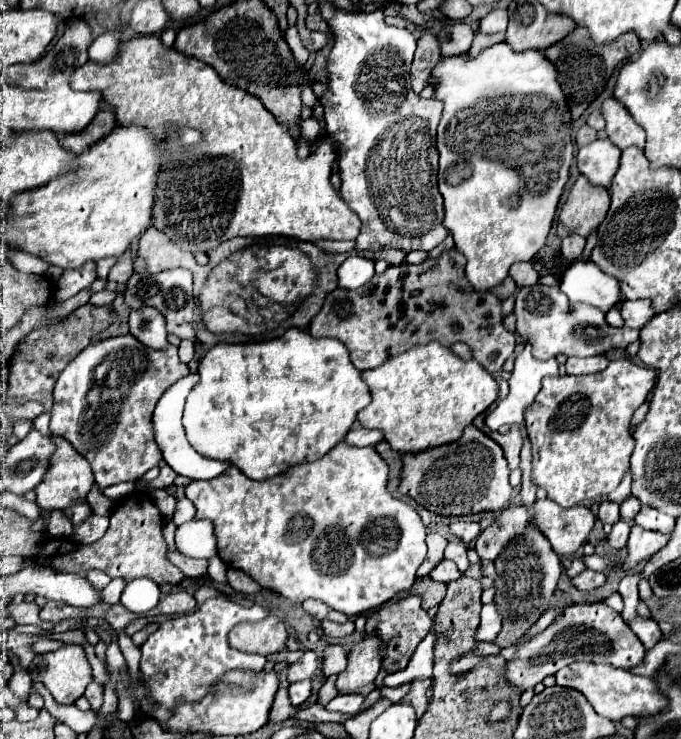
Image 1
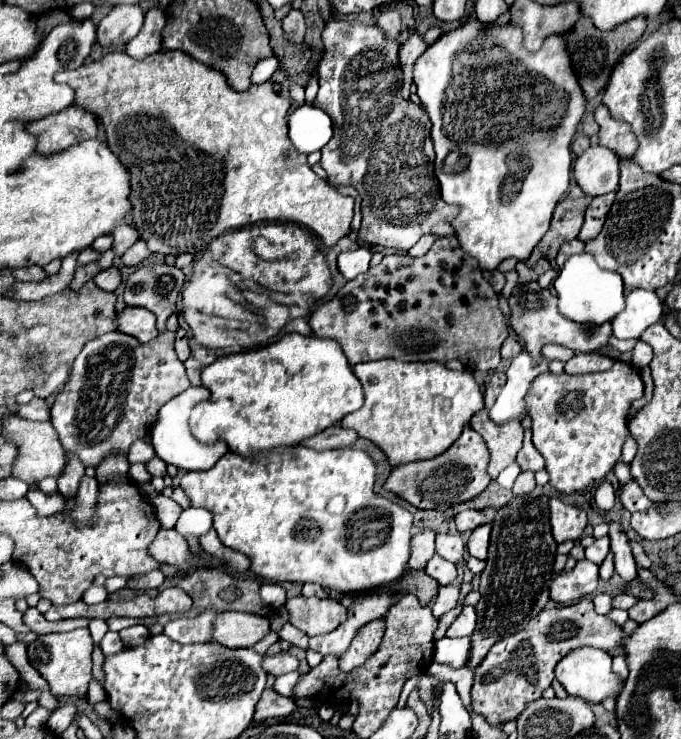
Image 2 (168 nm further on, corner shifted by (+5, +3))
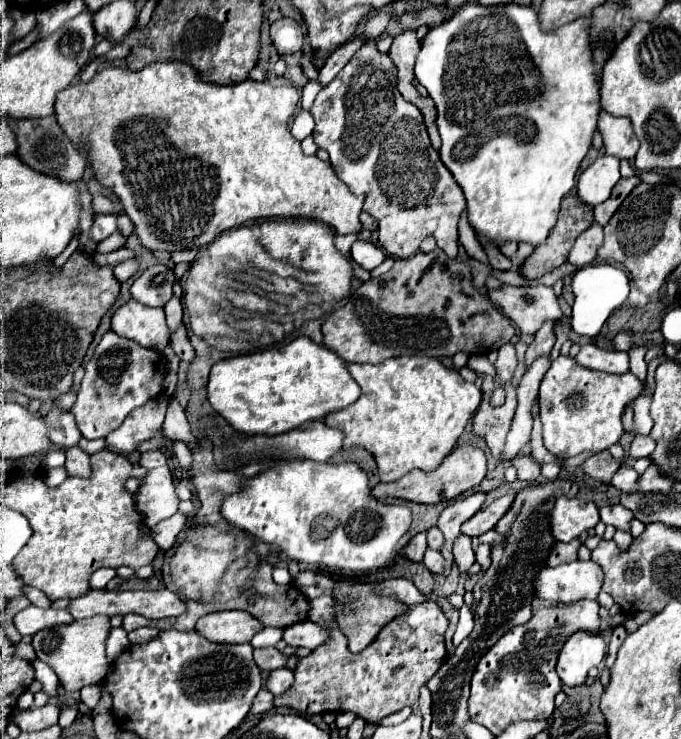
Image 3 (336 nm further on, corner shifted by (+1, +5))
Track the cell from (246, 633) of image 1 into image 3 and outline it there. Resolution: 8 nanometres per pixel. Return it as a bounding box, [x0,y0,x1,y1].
[197,610,263,644]

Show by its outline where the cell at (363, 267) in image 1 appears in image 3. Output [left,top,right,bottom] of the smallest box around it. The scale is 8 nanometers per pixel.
[351,240,385,270]

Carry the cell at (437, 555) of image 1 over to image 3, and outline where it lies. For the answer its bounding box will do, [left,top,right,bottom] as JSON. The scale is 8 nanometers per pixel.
[405,532,427,562]

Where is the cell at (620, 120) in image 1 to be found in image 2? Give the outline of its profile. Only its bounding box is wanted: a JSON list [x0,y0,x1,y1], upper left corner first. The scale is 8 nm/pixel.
[595,104,637,158]

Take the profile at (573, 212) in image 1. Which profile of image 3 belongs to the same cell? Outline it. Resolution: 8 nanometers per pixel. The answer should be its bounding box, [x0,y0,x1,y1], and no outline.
[519,196,593,280]

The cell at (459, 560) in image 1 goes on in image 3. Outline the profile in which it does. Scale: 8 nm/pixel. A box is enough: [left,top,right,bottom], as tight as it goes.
[427,526,443,550]

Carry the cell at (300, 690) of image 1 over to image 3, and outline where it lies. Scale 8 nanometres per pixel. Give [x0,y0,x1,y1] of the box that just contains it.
[267,668,293,696]

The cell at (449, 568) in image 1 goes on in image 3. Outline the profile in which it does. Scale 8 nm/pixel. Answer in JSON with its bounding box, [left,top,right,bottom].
[423,550,443,574]

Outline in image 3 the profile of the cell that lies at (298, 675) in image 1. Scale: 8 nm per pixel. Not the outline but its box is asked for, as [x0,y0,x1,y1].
[253,648,287,672]

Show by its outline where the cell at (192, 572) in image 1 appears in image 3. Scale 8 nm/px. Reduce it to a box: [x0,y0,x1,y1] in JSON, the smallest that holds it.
[151,512,187,552]

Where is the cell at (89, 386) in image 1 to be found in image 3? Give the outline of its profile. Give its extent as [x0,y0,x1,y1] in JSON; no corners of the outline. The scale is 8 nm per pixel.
[71,330,167,438]

